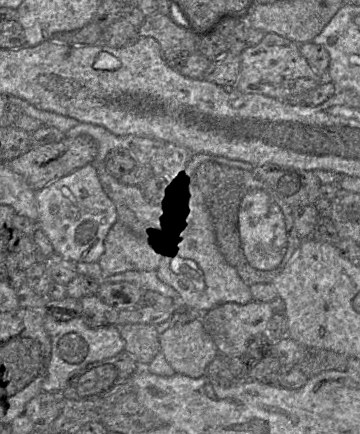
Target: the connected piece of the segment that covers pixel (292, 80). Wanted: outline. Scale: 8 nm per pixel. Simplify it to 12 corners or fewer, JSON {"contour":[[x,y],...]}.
{"contour":[[266,33],[240,54],[234,85],[275,99],[322,81],[300,45]]}

